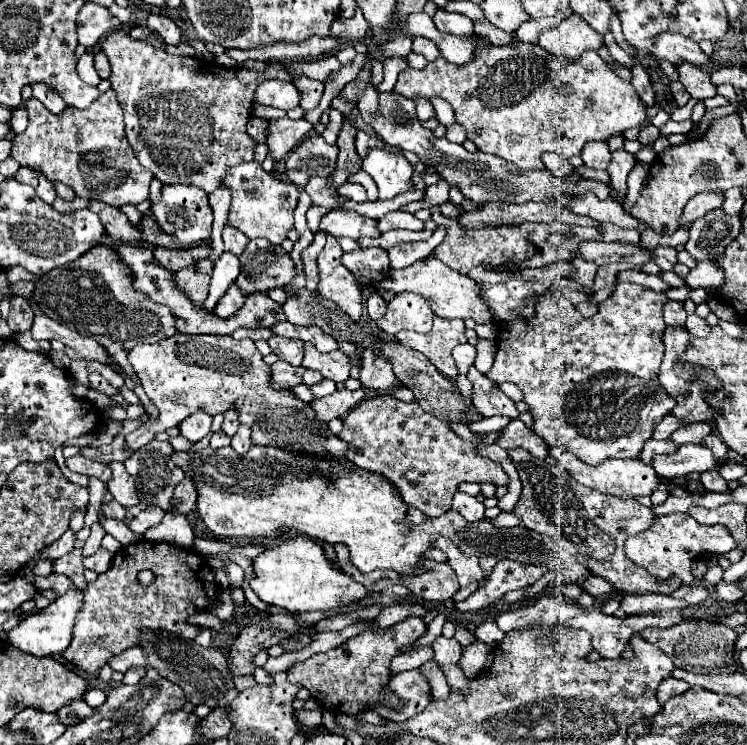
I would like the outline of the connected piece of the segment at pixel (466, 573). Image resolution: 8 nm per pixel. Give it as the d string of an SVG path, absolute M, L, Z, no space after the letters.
M437 538L435 540L435 544L433 546L437 546L439 550L443 550L447 556L449 556L449 566L455 570L455 574L457 574L457 580L459 580L459 592L455 594L455 602L461 602L461 600L465 600L465 598L469 598L475 590L477 590L477 586L479 586L479 582L485 578L483 576L483 570L481 570L481 566L479 566L479 558L475 558L475 556L465 556L451 540L447 540L447 538Z

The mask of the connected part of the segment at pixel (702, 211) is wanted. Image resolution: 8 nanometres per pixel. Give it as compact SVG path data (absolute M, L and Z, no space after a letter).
M697 194L695 198L691 198L691 202L685 204L683 214L679 218L679 226L689 230L691 222L703 218L707 212L719 208L721 204L723 204L723 194Z

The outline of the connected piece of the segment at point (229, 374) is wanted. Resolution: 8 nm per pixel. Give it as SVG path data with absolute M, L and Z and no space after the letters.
M175 334L173 338L165 338L155 344L139 344L129 352L129 362L133 364L145 394L157 406L159 414L145 422L141 428L127 434L127 446L131 452L141 448L143 444L151 442L159 432L169 430L171 426L179 426L189 414L197 410L205 410L209 414L225 412L235 408L239 412L239 422L251 428L251 440L257 446L273 446L289 452L307 452L317 454L323 458L337 458L339 462L349 462L347 458L347 442L343 442L337 434L327 428L327 422L317 420L317 414L307 402L299 400L289 388L275 388L269 364L263 362L263 356L255 348L253 340L233 340L231 336L181 336Z

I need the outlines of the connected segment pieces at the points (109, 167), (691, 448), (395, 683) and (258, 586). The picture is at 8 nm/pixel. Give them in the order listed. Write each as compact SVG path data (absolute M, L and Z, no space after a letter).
M109 88L89 108L67 108L63 114L51 114L37 98L25 102L29 126L13 140L11 158L25 168L37 168L49 182L61 182L75 190L77 196L101 200L109 206L121 208L125 204L137 206L149 198L149 184L153 174L139 164L131 144L125 136L123 108L117 92Z
M683 444L671 456L659 456L651 466L661 478L681 478L691 472L705 472L717 468L719 460L703 444Z
M415 668L415 670L405 670L401 674L397 674L395 678L391 678L391 686L389 686L397 696L401 696L405 700L405 708L401 712L395 712L391 708L383 708L377 706L375 712L381 714L387 720L409 720L413 716L417 716L423 706L427 706L427 702L431 702L431 686L429 686L429 678L425 678L425 674Z
M301 534L291 536L281 544L267 546L257 554L257 558L253 558L253 578L249 578L247 584L263 602L297 614L305 610L337 610L367 596L363 584L331 566L323 554L323 546Z

